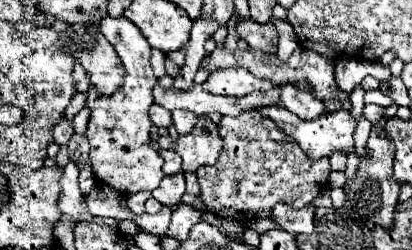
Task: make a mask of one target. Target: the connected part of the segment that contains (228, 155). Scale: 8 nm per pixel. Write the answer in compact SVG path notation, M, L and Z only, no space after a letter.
M249 110L237 118L223 116L217 128L223 138L219 158L213 166L197 170L203 202L213 214L241 222L269 218L275 204L285 202L291 208L303 208L327 186L331 174L329 158L311 160L305 156L297 142L261 112Z

